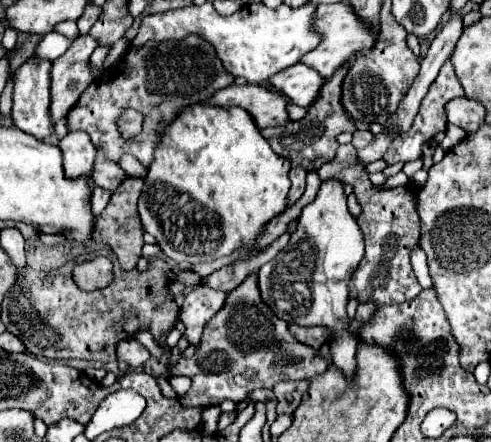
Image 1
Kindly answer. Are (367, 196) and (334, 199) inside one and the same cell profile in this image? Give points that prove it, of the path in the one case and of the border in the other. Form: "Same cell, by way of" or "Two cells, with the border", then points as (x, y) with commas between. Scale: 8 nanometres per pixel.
Two cells, with the border (323, 182), (325, 180), (328, 180), (329, 178), (337, 178), (341, 180), (343, 184)

